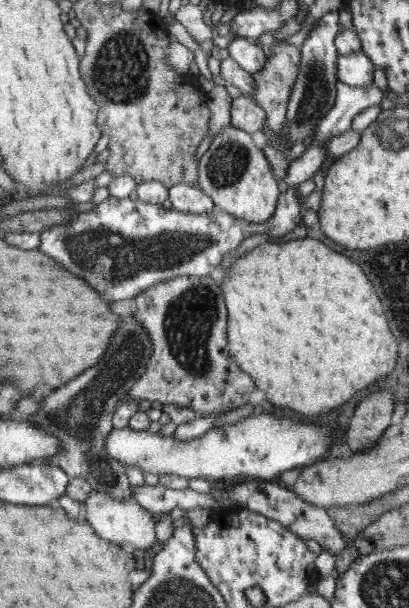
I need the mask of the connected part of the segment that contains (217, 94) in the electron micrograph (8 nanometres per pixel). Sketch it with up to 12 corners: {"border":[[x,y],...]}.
{"border":[[210,84],[208,134],[214,141],[232,125],[232,98],[223,86]]}

